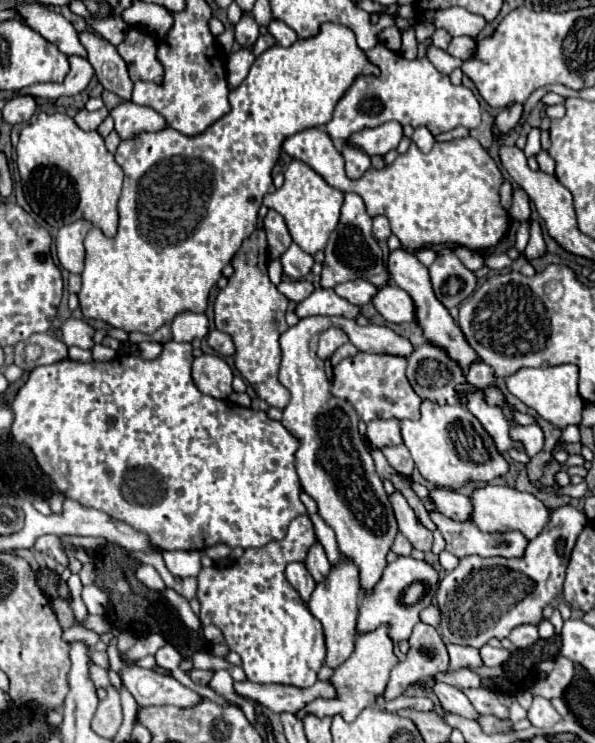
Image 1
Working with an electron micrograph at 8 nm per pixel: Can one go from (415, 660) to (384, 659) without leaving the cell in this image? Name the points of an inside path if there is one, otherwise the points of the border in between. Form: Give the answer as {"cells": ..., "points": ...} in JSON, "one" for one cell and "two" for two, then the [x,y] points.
{"cells":"two","points":[[382,695],[385,692],[386,686],[388,685],[390,672],[392,671],[392,668],[395,668],[399,664],[399,661],[401,659]]}

